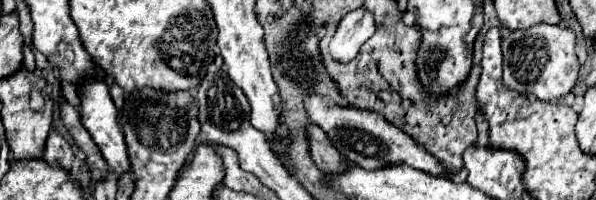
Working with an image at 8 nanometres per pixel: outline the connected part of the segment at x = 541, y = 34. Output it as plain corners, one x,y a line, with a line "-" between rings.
534,25
530,29
518,29
510,31
502,39
502,55
504,55
504,85
508,89
514,89
522,95
532,93
542,101
556,101
558,97
572,91
576,79
578,79
578,59
574,53
574,31
566,25

